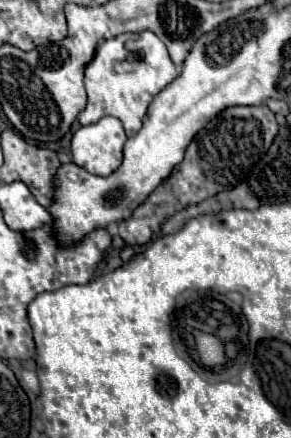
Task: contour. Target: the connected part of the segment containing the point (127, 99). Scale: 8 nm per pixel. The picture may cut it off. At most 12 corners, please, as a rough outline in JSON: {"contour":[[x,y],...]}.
{"contour":[[152,32],[106,40],[86,66],[82,126],[128,136],[178,70]]}

